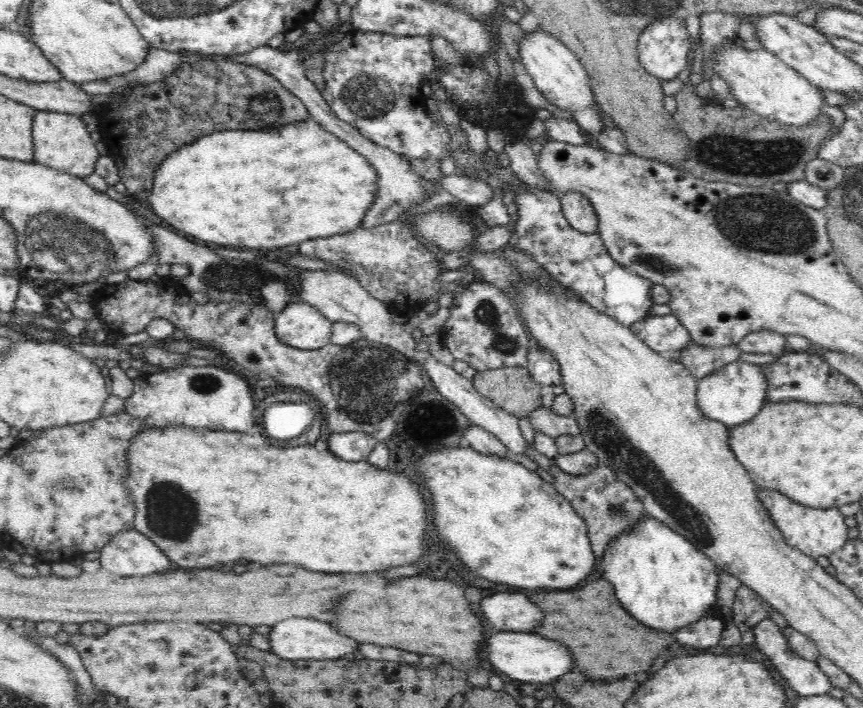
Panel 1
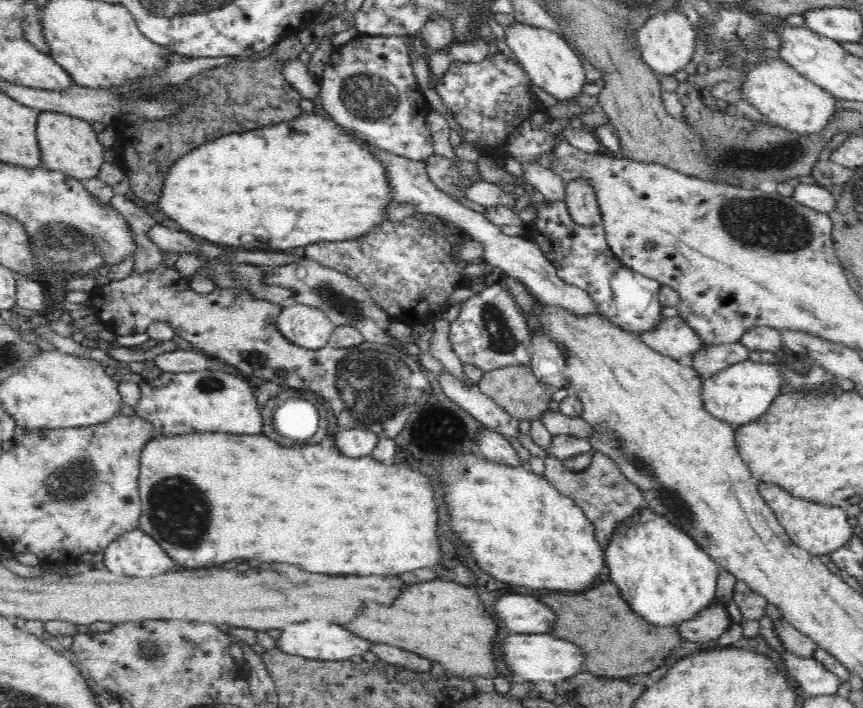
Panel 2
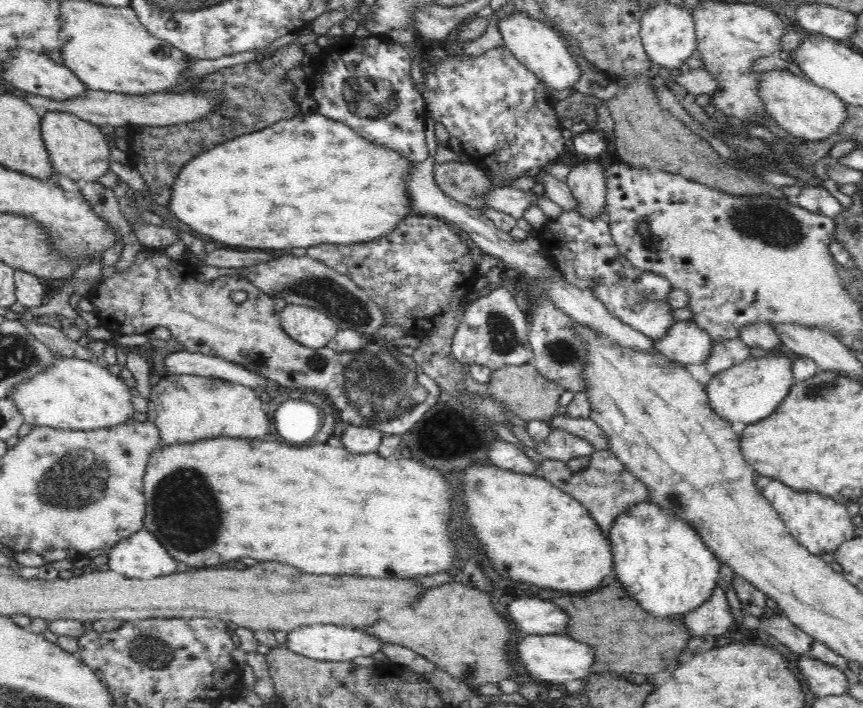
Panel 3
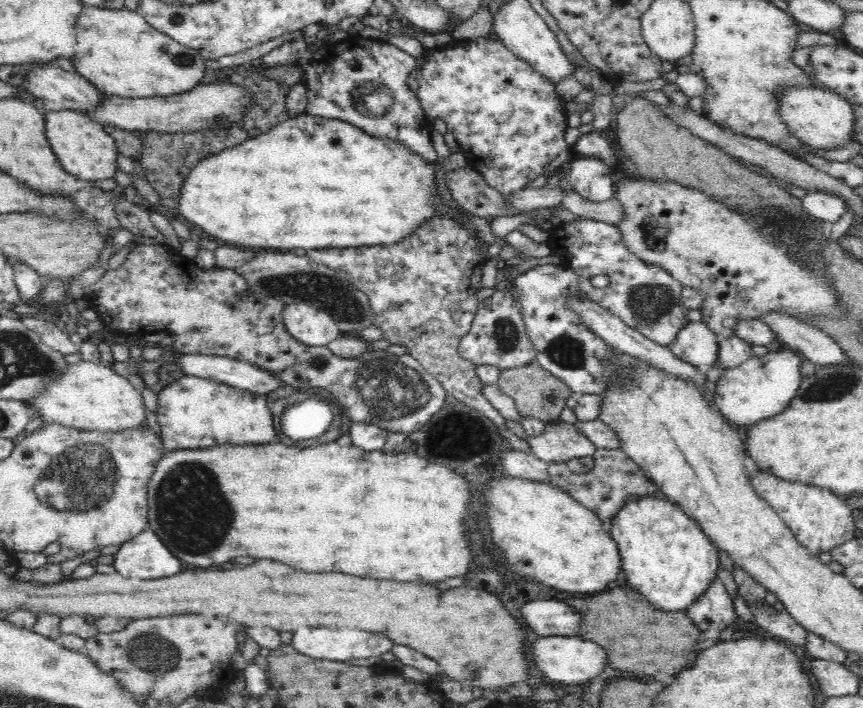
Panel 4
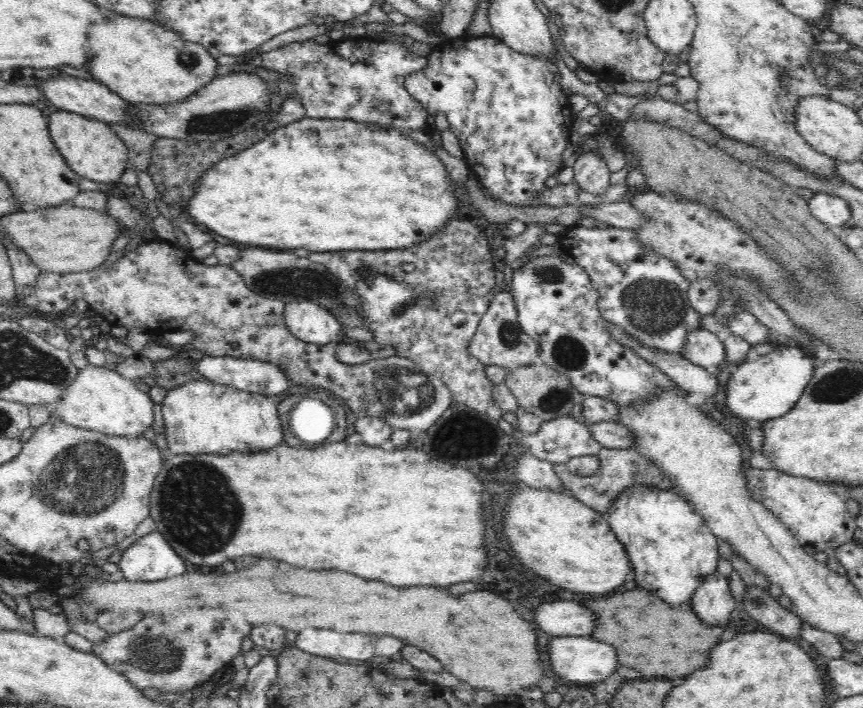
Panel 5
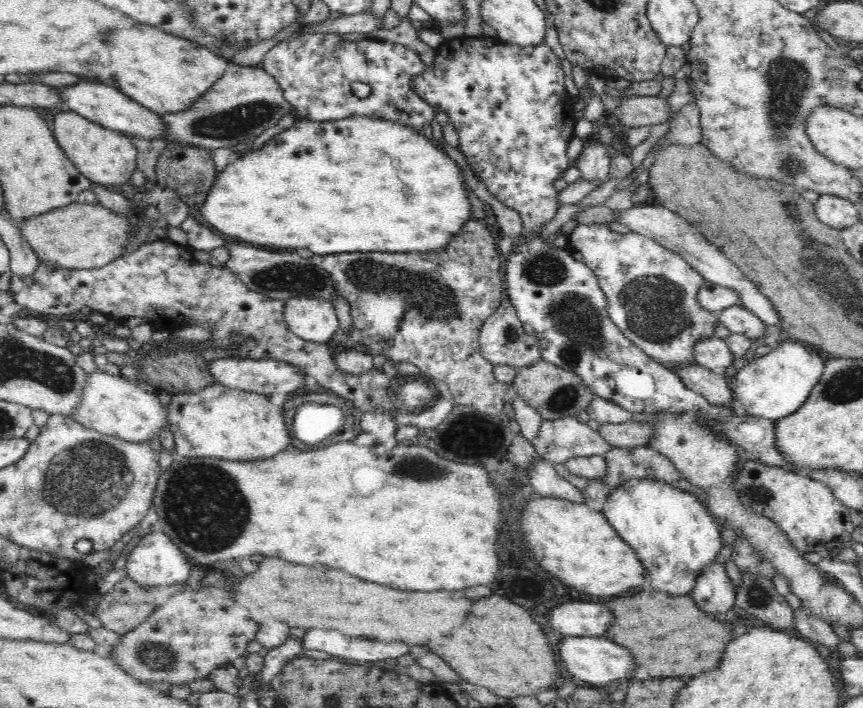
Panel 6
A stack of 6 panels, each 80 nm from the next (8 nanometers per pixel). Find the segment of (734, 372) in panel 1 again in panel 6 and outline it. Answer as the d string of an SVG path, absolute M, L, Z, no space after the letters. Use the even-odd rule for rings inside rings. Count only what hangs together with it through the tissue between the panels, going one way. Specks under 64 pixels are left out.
M780 342L777 346L773 346L772 352L754 359L744 368L738 370L736 378L734 378L733 397L735 407L738 411L750 415L750 417L759 417L769 419L772 422L785 418L790 414L794 414L800 406L804 406L804 401L808 398L810 391L822 378L824 368L826 368L827 356L817 349L813 349L802 342Z

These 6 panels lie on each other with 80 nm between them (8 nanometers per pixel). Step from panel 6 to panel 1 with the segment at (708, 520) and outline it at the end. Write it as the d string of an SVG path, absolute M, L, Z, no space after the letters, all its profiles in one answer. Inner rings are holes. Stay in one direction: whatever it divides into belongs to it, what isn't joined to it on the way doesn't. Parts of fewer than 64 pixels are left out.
M648 514L642 516L632 530L620 534L611 542L601 558L601 567L604 568L604 576L612 583L620 604L643 626L653 630L673 634L706 617L717 601L720 570L715 562L677 531Z

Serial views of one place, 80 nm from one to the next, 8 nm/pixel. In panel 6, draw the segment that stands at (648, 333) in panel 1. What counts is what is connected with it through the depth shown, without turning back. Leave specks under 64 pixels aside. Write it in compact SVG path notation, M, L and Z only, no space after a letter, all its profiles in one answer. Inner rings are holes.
M714 335L698 339L694 346L694 361L710 371L722 373L734 359L725 340Z

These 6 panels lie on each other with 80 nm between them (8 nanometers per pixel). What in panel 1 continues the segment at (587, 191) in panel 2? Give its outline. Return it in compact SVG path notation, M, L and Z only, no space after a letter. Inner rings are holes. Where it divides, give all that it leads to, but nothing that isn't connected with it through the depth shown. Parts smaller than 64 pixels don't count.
M566 192L559 197L570 226L584 234L596 234L599 220L592 203L579 192Z

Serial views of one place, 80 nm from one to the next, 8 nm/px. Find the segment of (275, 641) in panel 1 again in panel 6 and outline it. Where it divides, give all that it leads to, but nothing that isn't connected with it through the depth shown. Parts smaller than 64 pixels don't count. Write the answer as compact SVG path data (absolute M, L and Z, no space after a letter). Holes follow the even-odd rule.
M308 629L301 640L306 650L322 650L332 656L354 661L382 664L386 658L398 658L408 652L408 646L402 642L380 642L340 634L333 629Z

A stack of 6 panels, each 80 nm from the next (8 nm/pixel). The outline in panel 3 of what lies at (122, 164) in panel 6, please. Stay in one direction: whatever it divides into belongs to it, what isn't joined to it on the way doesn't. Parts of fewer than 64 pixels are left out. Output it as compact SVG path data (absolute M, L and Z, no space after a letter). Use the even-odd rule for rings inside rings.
M42 111L42 115L41 135L55 172L75 181L101 180L111 161L108 137L101 128L69 112Z

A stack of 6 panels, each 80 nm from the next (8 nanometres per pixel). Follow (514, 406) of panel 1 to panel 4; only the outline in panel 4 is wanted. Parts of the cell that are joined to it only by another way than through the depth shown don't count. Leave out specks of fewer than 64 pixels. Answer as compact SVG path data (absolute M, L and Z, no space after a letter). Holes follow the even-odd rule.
M536 362L502 370L498 385L502 394L514 399L516 409L522 418L538 418L547 423L560 419L562 410L566 408L566 399L572 394L564 382L552 377L552 374L542 369Z

